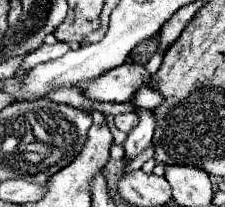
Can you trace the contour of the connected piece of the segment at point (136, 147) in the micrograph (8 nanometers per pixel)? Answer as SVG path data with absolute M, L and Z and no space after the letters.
M136 107L136 115L138 115L140 123L130 131L130 135L128 135L126 143L124 143L126 155L132 157L132 159L150 145L152 135L154 135L154 127L156 127L156 115L154 115L152 109Z

